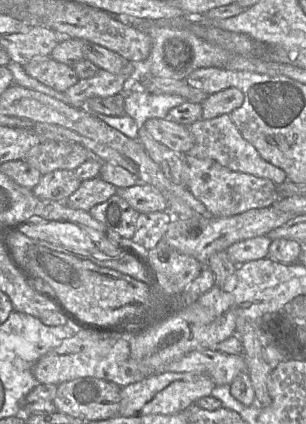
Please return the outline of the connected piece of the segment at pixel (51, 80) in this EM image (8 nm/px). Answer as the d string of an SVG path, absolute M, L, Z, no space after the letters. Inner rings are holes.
M38 57L23 67L30 77L59 92L65 92L79 80L73 67L48 57Z

